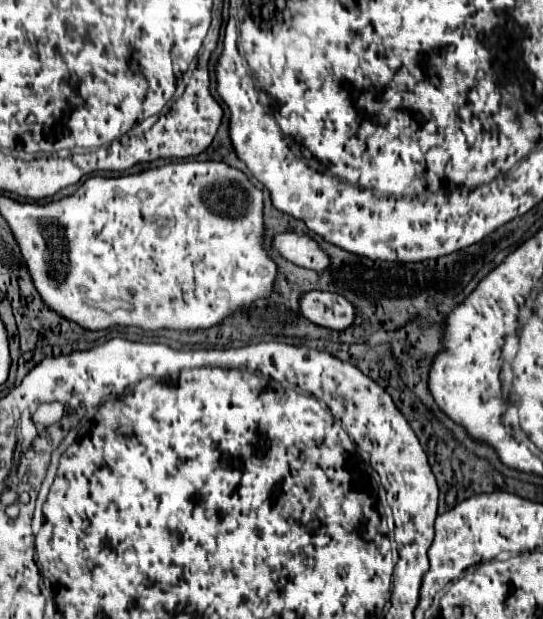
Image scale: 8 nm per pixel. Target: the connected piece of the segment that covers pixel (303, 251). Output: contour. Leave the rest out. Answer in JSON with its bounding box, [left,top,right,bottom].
[275,234,331,270]

